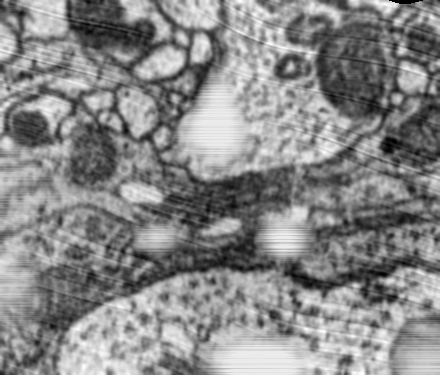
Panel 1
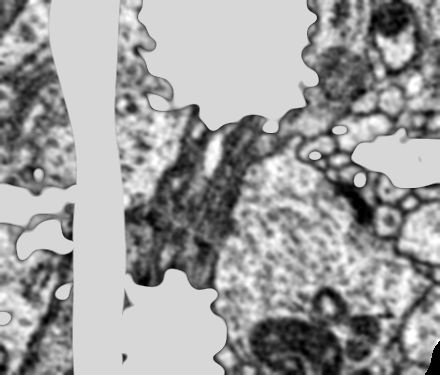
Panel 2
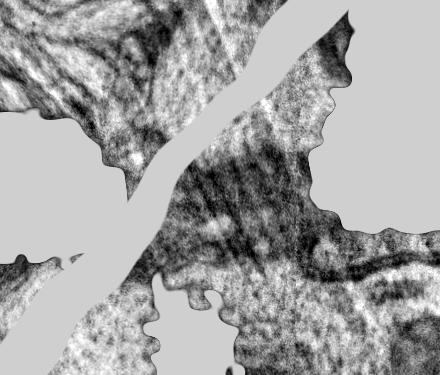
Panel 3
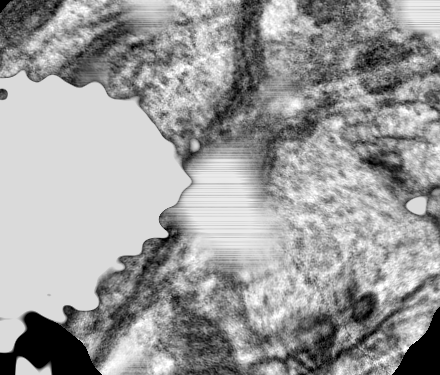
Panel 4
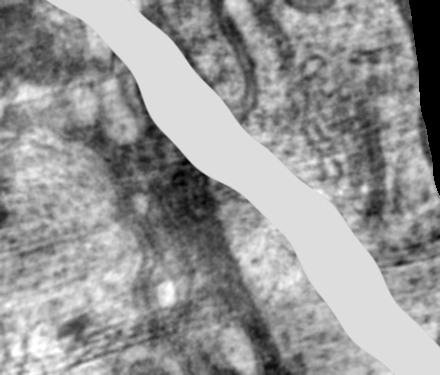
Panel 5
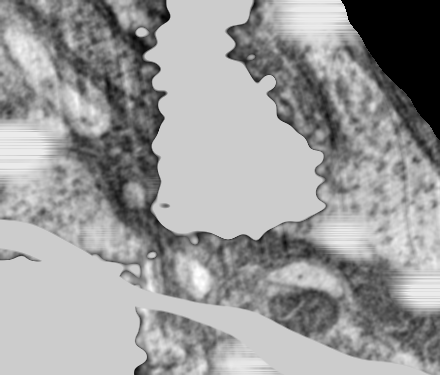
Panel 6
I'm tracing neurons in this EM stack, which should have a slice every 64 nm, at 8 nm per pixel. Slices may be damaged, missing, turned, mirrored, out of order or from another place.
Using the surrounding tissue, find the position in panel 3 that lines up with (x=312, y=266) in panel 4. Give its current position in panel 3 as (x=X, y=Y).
(x=297, y=78)

